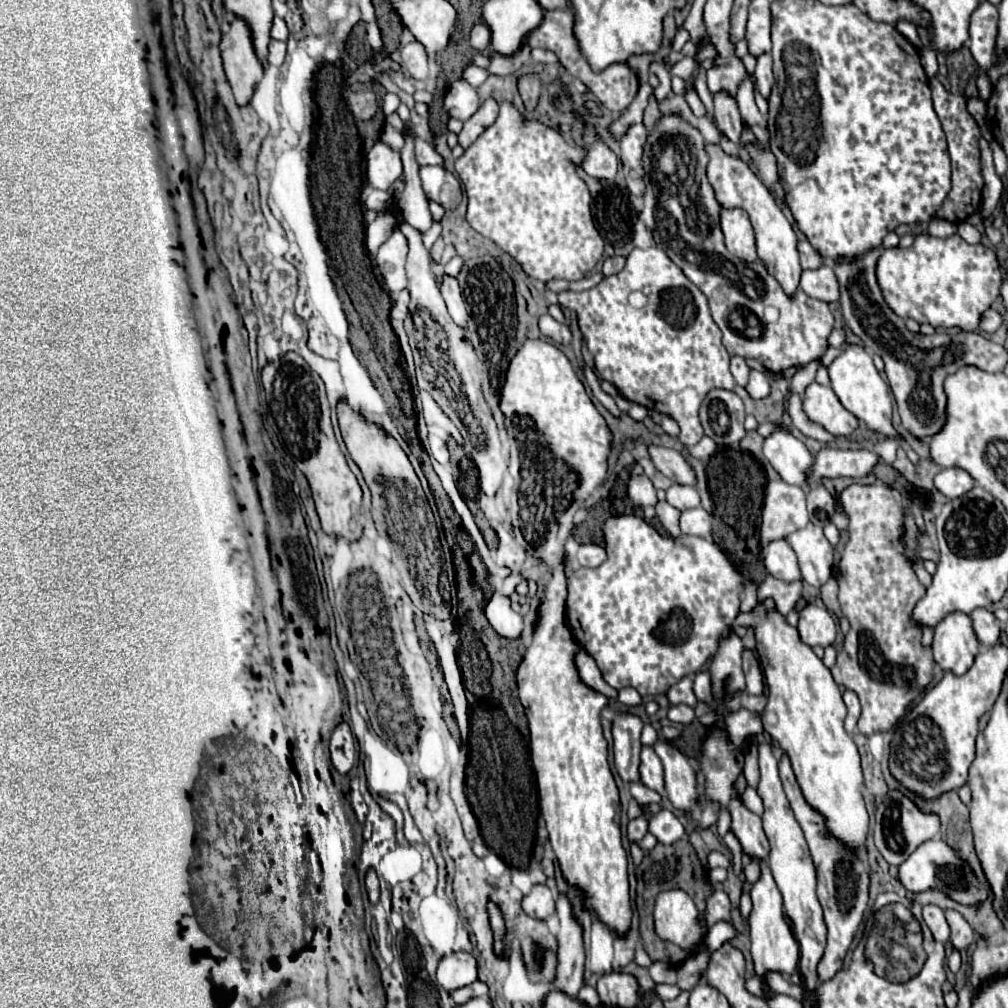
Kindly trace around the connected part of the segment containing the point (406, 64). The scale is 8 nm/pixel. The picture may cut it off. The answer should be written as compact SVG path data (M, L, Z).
M409 42L401 48L401 66L417 80L425 80L429 76L429 56L421 42Z

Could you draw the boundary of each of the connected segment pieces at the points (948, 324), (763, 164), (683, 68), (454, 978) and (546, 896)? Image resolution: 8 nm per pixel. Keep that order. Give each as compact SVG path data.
M919 234L915 238L915 242L909 246L909 248L901 248L901 246L895 246L895 248L885 248L883 254L879 256L877 260L877 280L879 280L879 286L883 290L883 296L885 296L885 302L891 306L891 310L895 310L895 314L899 314L901 318L913 318L917 320L919 324L931 324L935 328L953 328L953 326L959 326L961 330L973 330L977 332L979 330L979 320L983 316L983 312L999 298L999 286L1001 286L1001 270L999 270L999 258L995 254L995 250L991 250L989 246L983 246L983 244L967 244L959 234L953 234L953 236L947 236L947 238L933 238L929 234Z
M747 144L747 152L749 152L753 164L757 166L759 176L765 182L765 186L773 192L773 196L777 196L785 202L785 190L779 182L779 170L777 170L777 160L775 160L773 152L759 144Z
M686 56L672 67L671 74L679 76L694 85L696 80L693 76L694 67L694 58Z
M467 952L445 956L437 968L437 982L451 994L477 980L477 962Z
M539 884L523 898L523 910L527 916L537 918L537 920L547 920L551 914L555 914L555 898L553 892Z

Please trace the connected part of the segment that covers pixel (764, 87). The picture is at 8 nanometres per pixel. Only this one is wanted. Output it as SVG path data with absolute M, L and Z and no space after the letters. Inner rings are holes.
M761 54L757 58L757 66L755 66L755 78L757 78L757 90L759 94L767 100L769 94L771 94L771 88L773 88L773 60L771 60L771 54Z

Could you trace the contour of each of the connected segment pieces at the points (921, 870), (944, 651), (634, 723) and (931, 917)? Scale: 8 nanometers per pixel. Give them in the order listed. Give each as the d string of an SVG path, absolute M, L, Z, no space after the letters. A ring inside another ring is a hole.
M939 836L923 842L899 866L899 880L909 892L923 892L923 890L929 890L929 888L939 888L939 890L947 890L947 894L951 894L951 898L955 898L957 902L963 902L963 904L975 904L975 902L981 902L987 896L987 892L981 888L979 880L975 878L975 874L967 866L967 862L959 860L955 856L955 852Z
M951 612L935 626L933 658L947 672L965 674L981 646L973 630L971 616L965 612Z
M617 714L613 718L613 756L623 782L639 782L639 752L643 722L631 714Z
M923 906L923 920L929 926L929 930L937 942L949 940L949 924L939 906Z

